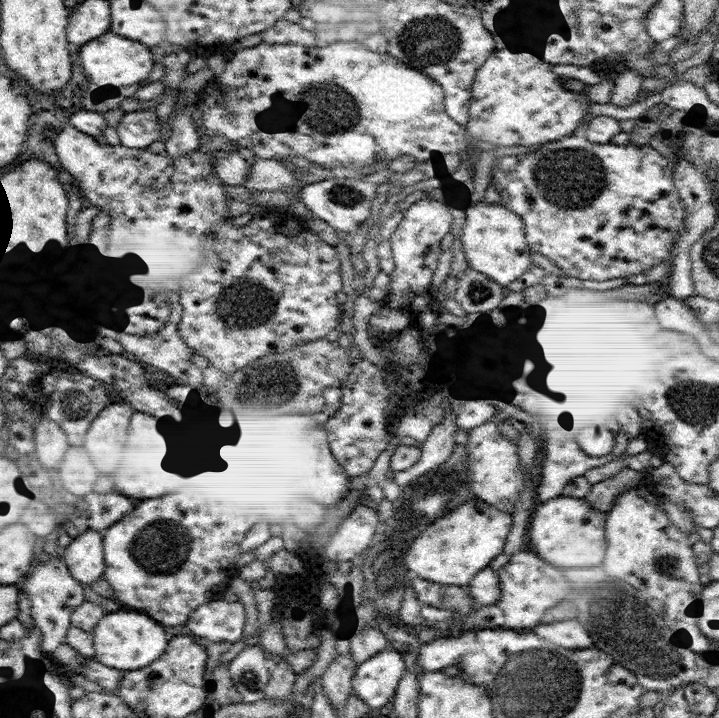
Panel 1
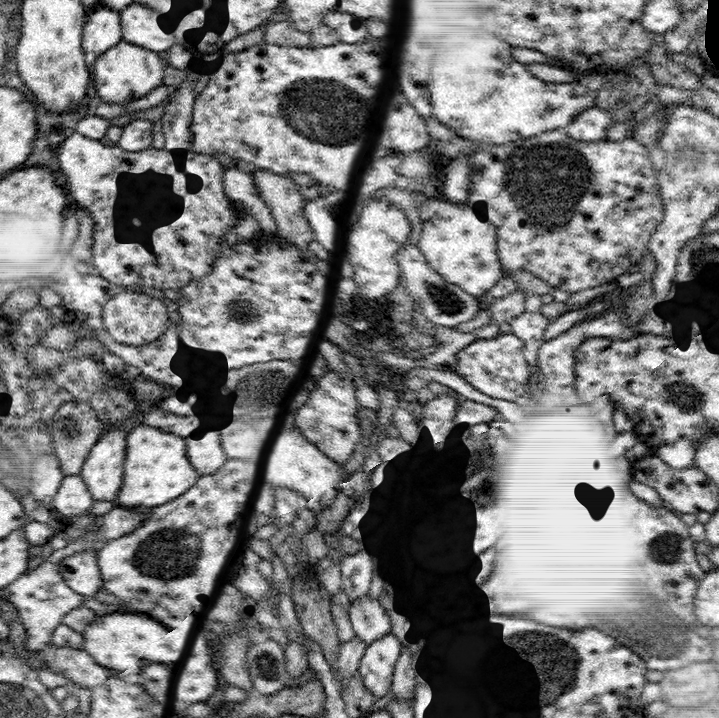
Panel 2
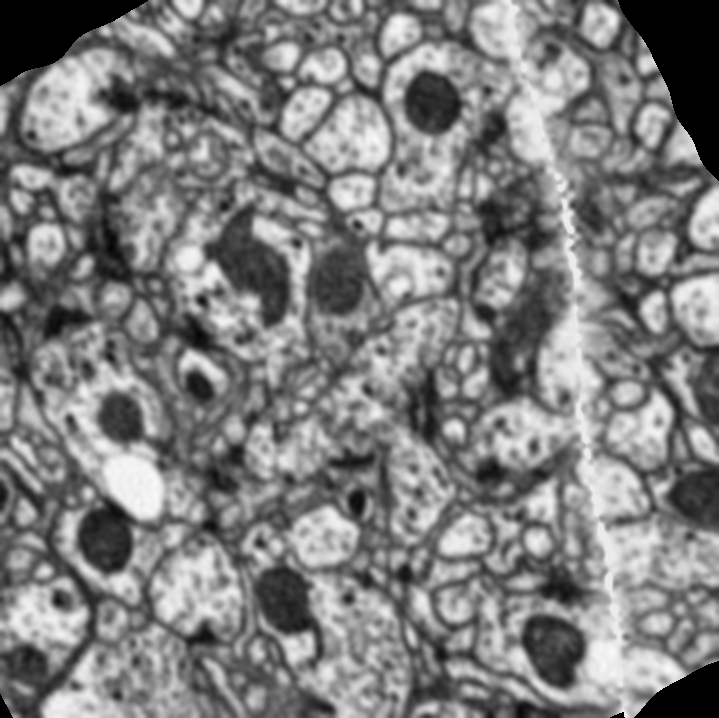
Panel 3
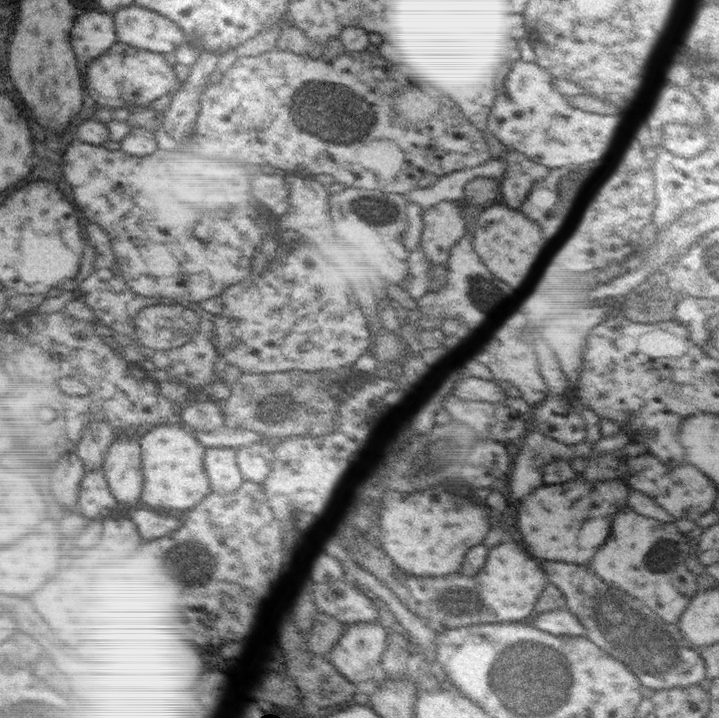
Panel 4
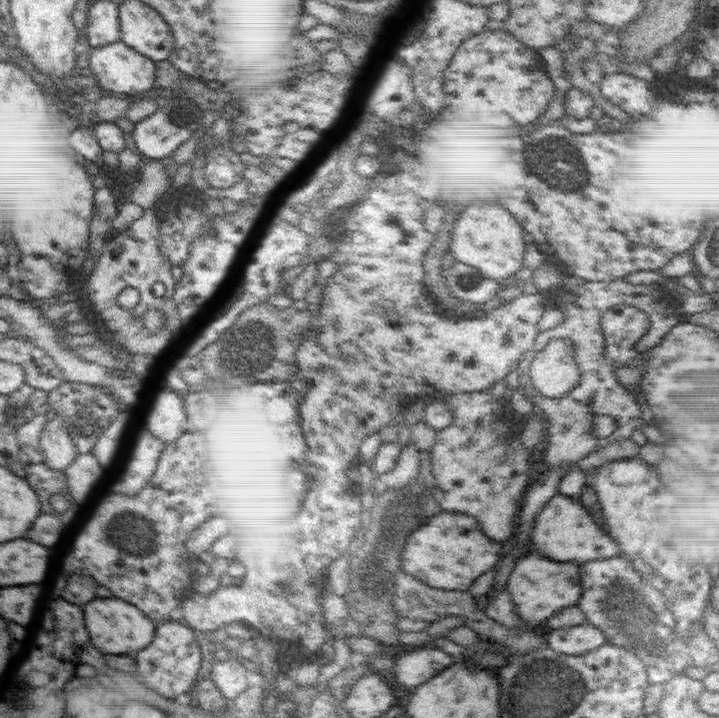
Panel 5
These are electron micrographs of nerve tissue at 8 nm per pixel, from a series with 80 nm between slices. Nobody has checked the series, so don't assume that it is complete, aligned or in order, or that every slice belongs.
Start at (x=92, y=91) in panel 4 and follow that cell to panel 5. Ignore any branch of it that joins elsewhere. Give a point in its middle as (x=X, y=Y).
(x=118, y=68)

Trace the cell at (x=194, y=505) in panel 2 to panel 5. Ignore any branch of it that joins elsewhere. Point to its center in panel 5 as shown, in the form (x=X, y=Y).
(x=132, y=547)

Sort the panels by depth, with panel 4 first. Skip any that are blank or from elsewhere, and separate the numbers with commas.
4, 2, 1, 3, 5

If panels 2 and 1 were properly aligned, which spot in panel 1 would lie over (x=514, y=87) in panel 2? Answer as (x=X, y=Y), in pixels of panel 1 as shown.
(x=543, y=100)

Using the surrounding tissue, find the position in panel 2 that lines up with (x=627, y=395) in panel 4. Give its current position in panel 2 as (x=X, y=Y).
(x=637, y=398)

